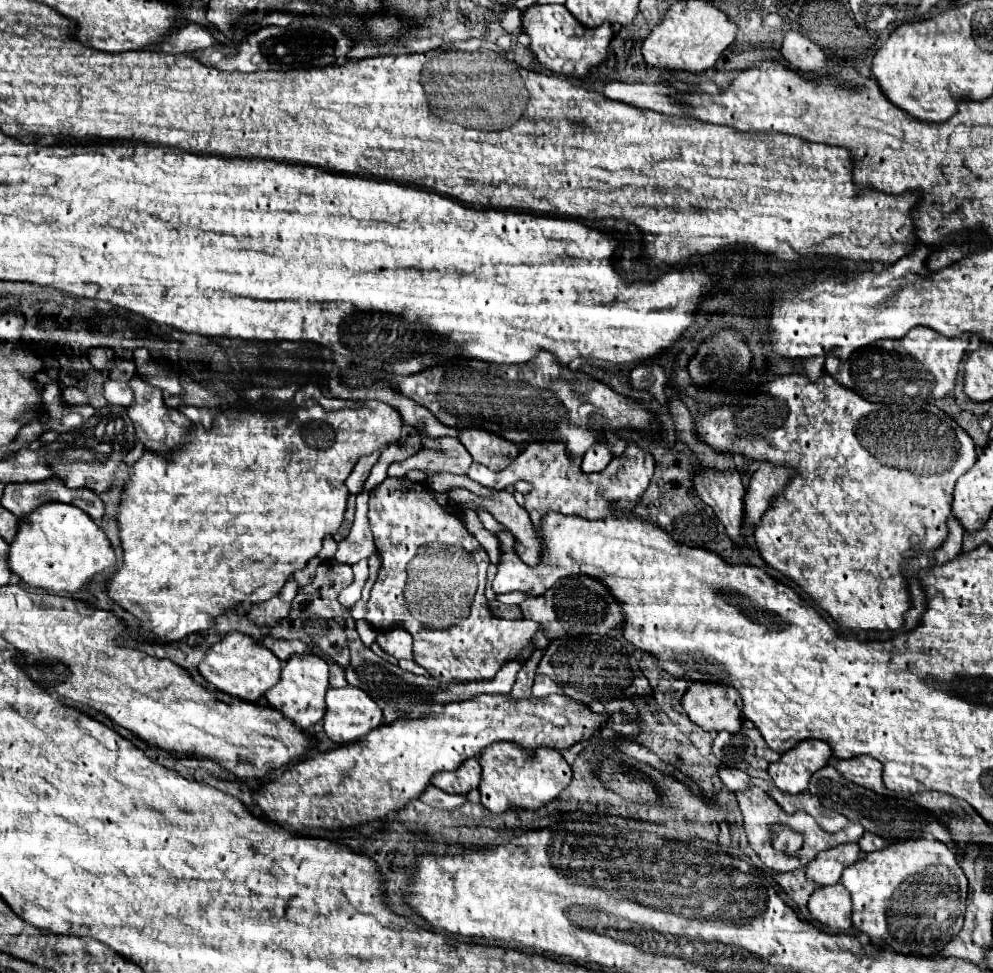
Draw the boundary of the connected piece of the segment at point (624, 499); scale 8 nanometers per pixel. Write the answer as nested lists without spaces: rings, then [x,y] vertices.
[[[633,442],[621,456],[613,458],[603,472],[595,474],[585,474],[581,470],[581,458],[567,456],[559,444],[529,444],[517,456],[515,464],[507,466],[505,470],[489,470],[487,466],[473,462],[467,470],[467,476],[491,490],[501,490],[501,484],[515,484],[517,480],[531,482],[533,490],[525,496],[525,508],[533,520],[535,532],[539,532],[543,516],[551,510],[561,514],[577,514],[589,520],[601,520],[611,514],[611,510],[621,510],[623,514],[633,512],[653,478],[653,470],[653,456],[637,448]]]

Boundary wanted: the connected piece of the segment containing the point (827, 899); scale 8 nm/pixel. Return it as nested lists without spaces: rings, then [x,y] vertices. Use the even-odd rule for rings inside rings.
[[[821,886],[817,888],[807,908],[815,920],[829,926],[831,930],[849,930],[851,928],[851,898],[845,890],[845,886]]]

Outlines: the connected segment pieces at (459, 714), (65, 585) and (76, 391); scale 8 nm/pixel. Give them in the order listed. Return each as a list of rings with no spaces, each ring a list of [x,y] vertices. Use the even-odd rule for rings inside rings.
[[[493,694],[493,696],[477,696],[477,698],[471,698],[471,700],[461,700],[461,702],[453,702],[449,706],[445,706],[443,712],[439,714],[429,714],[425,718],[419,718],[419,720],[395,720],[391,724],[383,724],[379,726],[379,730],[373,730],[371,734],[367,734],[367,738],[361,738],[359,742],[353,742],[351,746],[343,746],[343,748],[335,748],[335,750],[329,750],[329,752],[317,752],[313,754],[311,758],[303,760],[303,762],[297,762],[291,766],[291,770],[285,770],[281,776],[273,778],[271,782],[267,784],[261,784],[253,790],[253,802],[259,806],[261,810],[261,816],[263,820],[267,822],[273,822],[278,825],[289,825],[292,830],[297,832],[309,831],[312,828],[321,828],[329,831],[344,831],[345,828],[352,827],[353,824],[361,824],[361,822],[371,822],[371,820],[384,820],[389,812],[405,806],[409,800],[417,798],[423,794],[423,790],[427,788],[431,776],[435,772],[441,772],[441,770],[455,770],[461,766],[463,760],[471,758],[471,756],[479,756],[483,748],[495,744],[495,742],[515,742],[519,744],[521,748],[525,750],[535,750],[535,748],[541,748],[541,746],[547,746],[547,748],[569,748],[573,744],[579,744],[579,742],[585,742],[587,738],[591,738],[593,730],[599,730],[603,726],[603,722],[607,720],[607,716],[601,716],[601,714],[593,714],[585,704],[579,704],[567,696],[547,696],[547,698],[527,698],[527,700],[513,700],[511,696],[505,696],[505,694]]]
[[[49,502],[27,518],[19,520],[19,532],[9,550],[9,568],[25,584],[51,594],[77,594],[87,590],[91,580],[115,566],[115,550],[103,530],[77,506]]]
[[[77,386],[63,388],[61,398],[63,398],[65,406],[83,406],[83,404],[89,404],[89,396],[81,388],[77,388]]]

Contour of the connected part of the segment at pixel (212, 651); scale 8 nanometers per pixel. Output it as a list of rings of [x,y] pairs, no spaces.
[[[229,632],[221,642],[213,644],[207,650],[205,660],[201,660],[199,664],[199,672],[217,690],[243,698],[247,702],[257,702],[271,686],[275,686],[275,682],[279,682],[281,662],[271,650],[257,644],[251,636],[245,636],[241,632]]]

